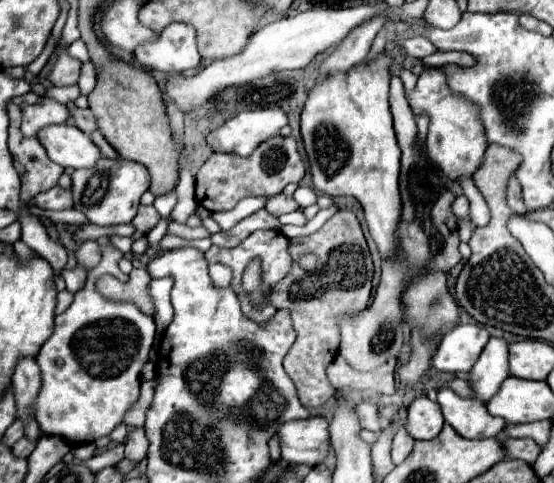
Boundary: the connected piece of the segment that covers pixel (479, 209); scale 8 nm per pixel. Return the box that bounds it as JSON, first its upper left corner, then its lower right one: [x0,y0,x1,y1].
[460,176,490,226]

